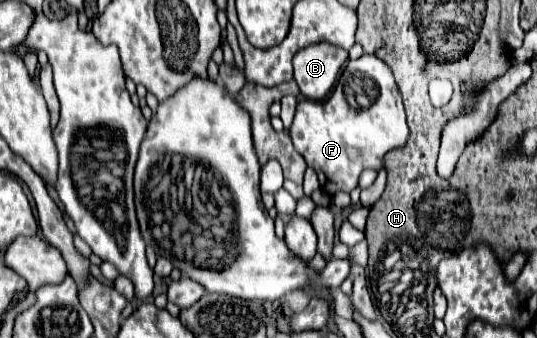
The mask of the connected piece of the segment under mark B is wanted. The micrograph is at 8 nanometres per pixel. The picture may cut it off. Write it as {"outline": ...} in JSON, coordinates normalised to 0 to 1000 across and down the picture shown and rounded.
{"outline":[[[590,127],[549,157],[546,204],[557,269],[568,293],[598,299],[616,269],[635,198],[650,175],[650,157],[613,127]]]}

